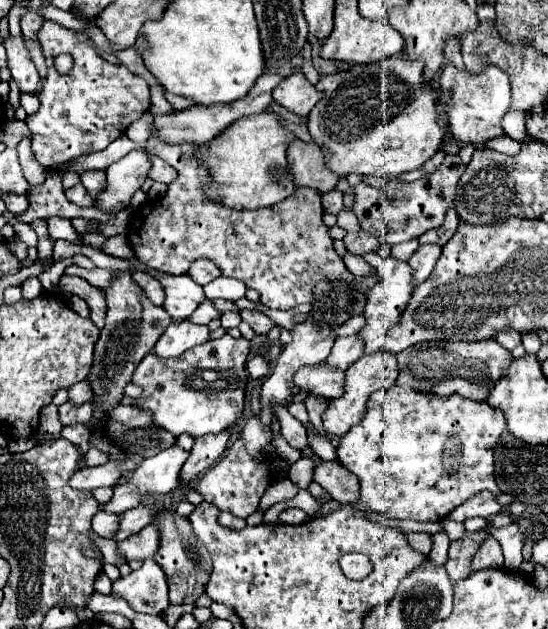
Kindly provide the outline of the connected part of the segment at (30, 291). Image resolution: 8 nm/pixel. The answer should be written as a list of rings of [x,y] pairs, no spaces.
[[[35,276],[27,278],[27,280],[21,284],[21,288],[23,288],[23,298],[25,298],[25,300],[31,300],[31,298],[35,298],[35,296],[39,296],[39,294],[43,292],[43,286],[41,286],[39,278],[35,278]]]

